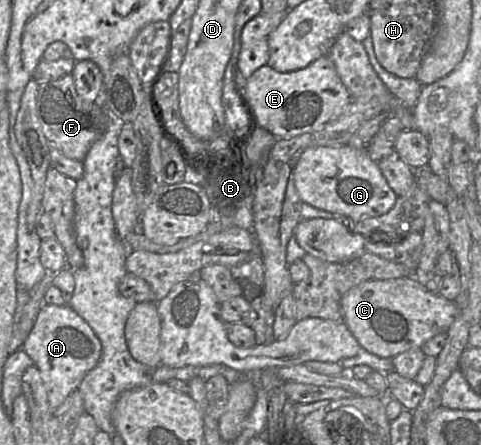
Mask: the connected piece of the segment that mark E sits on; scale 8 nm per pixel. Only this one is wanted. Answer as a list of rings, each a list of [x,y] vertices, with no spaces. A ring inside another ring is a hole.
[[[328,55],[304,69],[286,73],[277,72],[266,64],[247,80],[245,95],[254,113],[256,124],[277,139],[290,139],[319,130],[338,118],[352,101]]]

